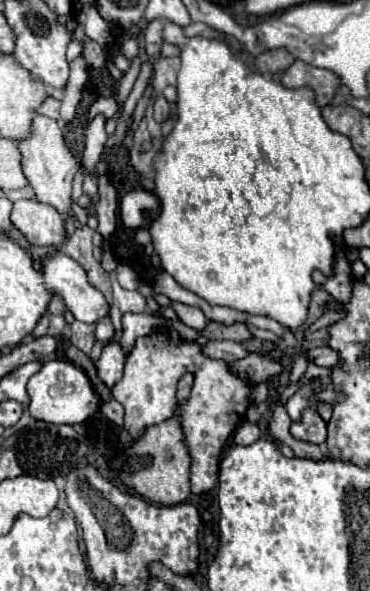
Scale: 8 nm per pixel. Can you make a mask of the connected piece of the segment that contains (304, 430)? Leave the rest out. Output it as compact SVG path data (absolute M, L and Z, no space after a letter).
M308 409L300 423L290 425L290 433L292 433L292 437L296 437L300 441L320 445L326 441L326 423L320 419L320 415L316 411Z

